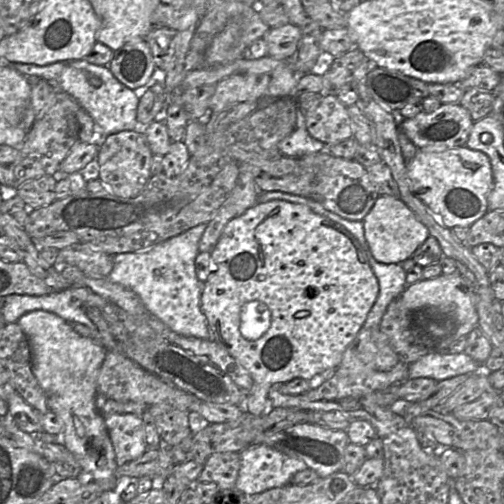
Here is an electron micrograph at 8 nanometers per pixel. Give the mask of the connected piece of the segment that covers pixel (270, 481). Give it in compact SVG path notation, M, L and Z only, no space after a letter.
M251 444L240 453L236 489L253 495L291 484L292 477L307 465L265 444Z

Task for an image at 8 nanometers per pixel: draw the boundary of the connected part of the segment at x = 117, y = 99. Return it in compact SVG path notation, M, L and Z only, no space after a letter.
M84 58L69 61L58 83L100 126L99 135L108 136L124 130L133 130L136 127L140 98L135 94L134 89L122 84L107 66L93 64Z

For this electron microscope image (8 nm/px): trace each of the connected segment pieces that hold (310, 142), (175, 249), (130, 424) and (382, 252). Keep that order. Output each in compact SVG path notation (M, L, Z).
M290 97L296 111L295 130L278 143L278 149L283 156L301 157L306 154L319 152L325 149L325 144L313 138L307 131L304 111L299 103Z
M201 223L187 231L153 246L113 256L114 267L106 278L136 292L147 309L183 336L212 339L207 318L201 309L203 284L197 277L195 260L199 242L208 223Z
M111 414L105 416L104 420L117 466L140 457L147 450L142 417L134 414Z
M379 195L362 222L371 254L377 261L385 264L401 263L412 257L430 236L428 228L417 215L399 197L390 195Z

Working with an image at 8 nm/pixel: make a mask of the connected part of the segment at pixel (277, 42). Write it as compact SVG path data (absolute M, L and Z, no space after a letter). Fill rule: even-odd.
M291 22L270 28L263 36L268 45L268 55L278 60L290 58L297 52L301 36L302 29Z

